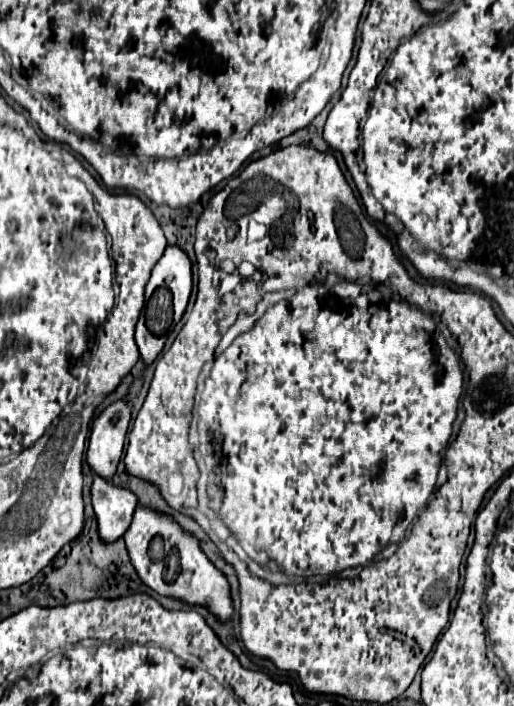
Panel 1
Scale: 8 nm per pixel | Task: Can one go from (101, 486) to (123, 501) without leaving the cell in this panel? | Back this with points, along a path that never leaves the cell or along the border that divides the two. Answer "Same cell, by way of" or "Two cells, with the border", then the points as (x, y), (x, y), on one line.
Same cell, by way of (112, 495)

